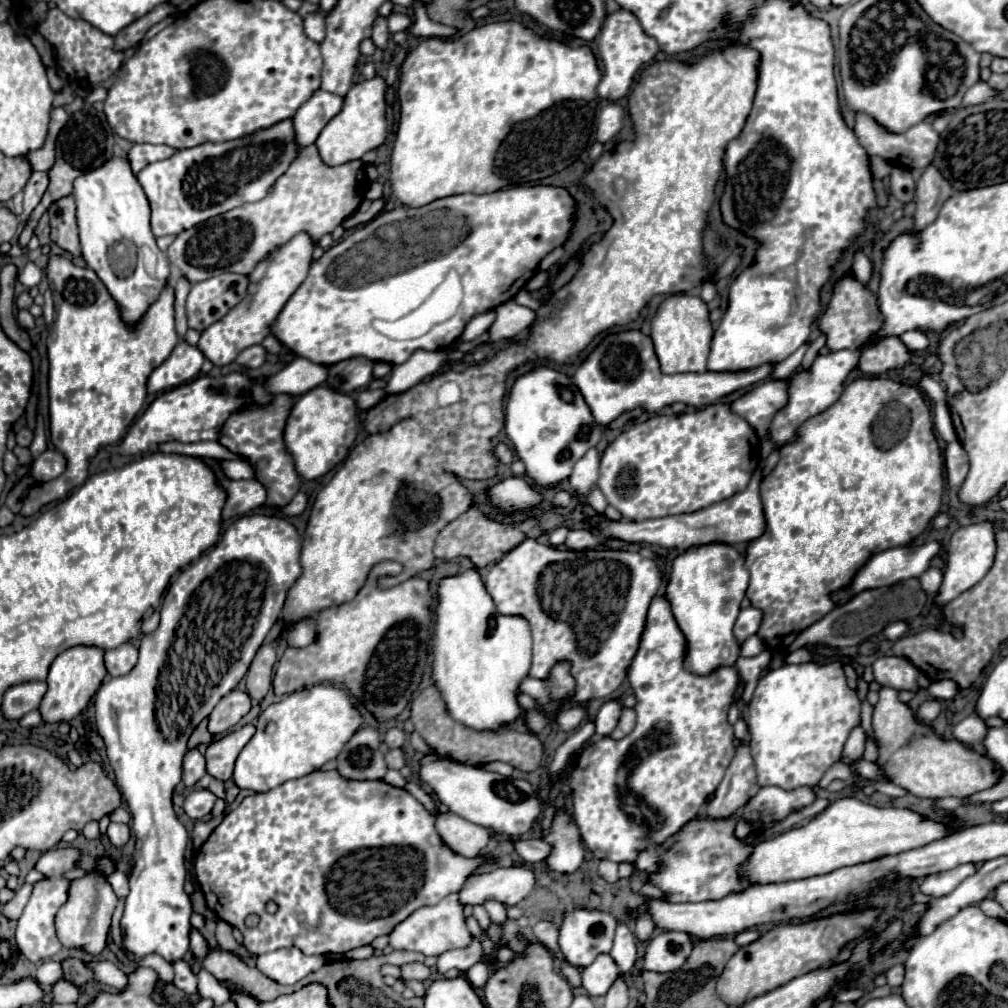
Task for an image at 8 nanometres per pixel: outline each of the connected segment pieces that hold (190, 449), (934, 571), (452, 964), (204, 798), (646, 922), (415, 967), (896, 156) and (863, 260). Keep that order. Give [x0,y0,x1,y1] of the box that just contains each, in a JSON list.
[[159,442,237,460],[919,568,943,594],[437,940,483,974],[183,790,215,820],[633,916,655,942],[401,962,431,980],[855,114,939,170],[852,250,873,286]]

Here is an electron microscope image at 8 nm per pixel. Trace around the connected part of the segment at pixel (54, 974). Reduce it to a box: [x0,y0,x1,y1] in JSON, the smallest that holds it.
[37,962,63,986]

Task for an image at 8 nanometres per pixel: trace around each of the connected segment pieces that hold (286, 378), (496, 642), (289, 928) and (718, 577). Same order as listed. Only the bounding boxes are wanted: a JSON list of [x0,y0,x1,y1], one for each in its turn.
[[263,358,327,396],[431,568,531,732],[195,770,485,956],[665,544,749,676]]

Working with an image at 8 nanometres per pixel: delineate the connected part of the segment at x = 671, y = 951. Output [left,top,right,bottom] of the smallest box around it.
[643,932,693,972]

